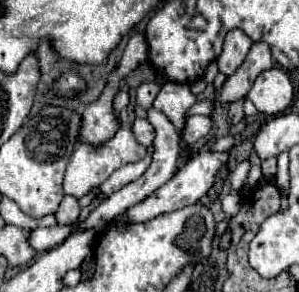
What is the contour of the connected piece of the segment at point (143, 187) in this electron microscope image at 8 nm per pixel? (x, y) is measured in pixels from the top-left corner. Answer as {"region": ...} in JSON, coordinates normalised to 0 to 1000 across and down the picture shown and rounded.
{"region":[[[498,370],[492,377],[492,411],[505,418],[505,432],[518,438],[518,479],[512,479],[512,527],[505,527],[505,568],[485,582],[485,596],[465,610],[465,616],[452,616],[452,623],[438,623],[438,630],[425,630],[418,644],[405,644],[398,658],[385,658],[371,678],[351,678],[351,685],[338,685],[331,699],[318,699],[311,705],[311,733],[298,726],[298,740],[291,740],[291,753],[271,767],[271,781],[351,781],[385,740],[398,740],[405,726],[418,726],[431,705],[452,705],[458,692],[478,692],[498,664],[512,664],[525,644],[538,644],[585,589],[592,589],[592,575],[599,575],[599,459],[592,459],[592,445],[585,445],[585,432],[565,418],[565,404],[545,390],[545,384],[532,384],[532,377],[518,377],[518,370]]]}

